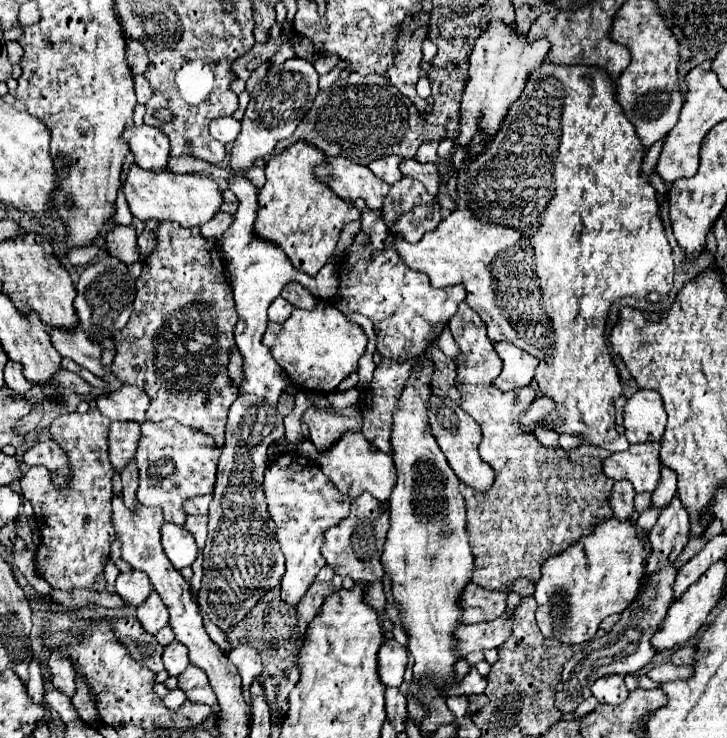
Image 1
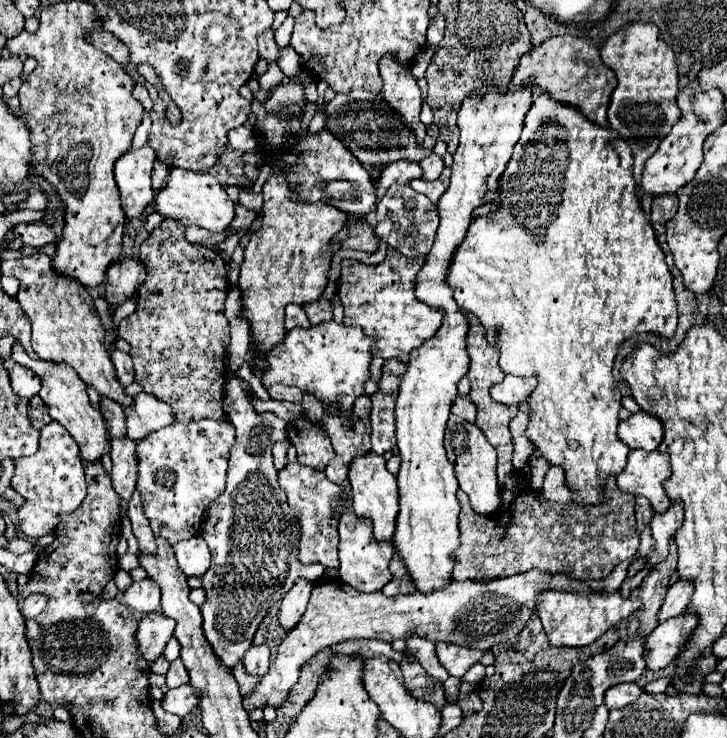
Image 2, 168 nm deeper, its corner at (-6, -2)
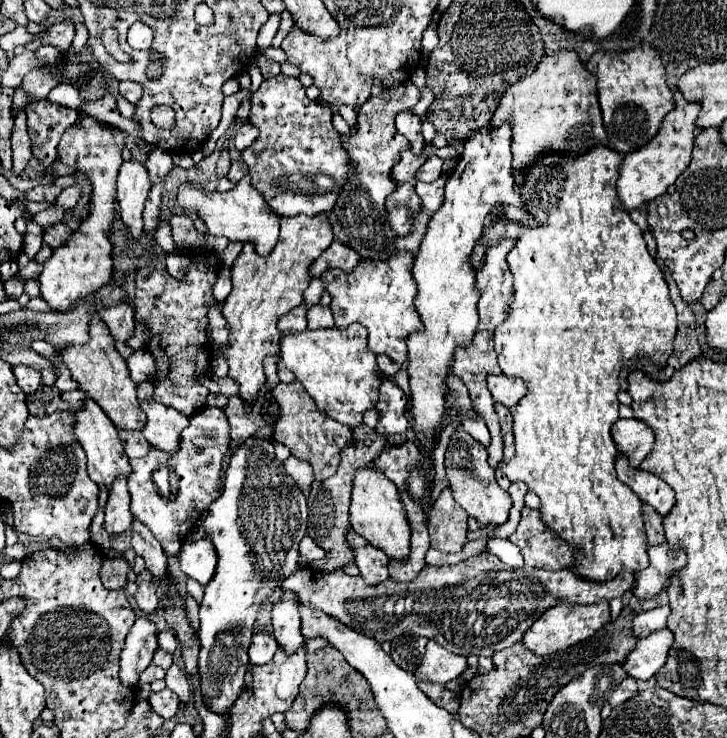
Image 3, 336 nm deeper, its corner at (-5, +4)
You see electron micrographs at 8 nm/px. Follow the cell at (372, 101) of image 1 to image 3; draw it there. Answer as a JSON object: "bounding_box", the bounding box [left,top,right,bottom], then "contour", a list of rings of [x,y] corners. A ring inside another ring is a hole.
{"bounding_box":[395,112,425,154],"contour":[[[401,112],[395,124],[397,124],[397,130],[411,142],[413,154],[423,154],[425,138],[421,134],[421,118],[415,116],[413,112]]]}

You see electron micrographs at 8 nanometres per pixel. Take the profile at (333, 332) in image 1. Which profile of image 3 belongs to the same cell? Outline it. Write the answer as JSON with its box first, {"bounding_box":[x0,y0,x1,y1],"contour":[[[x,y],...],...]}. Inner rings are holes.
{"bounding_box":[277,322,381,426],"contour":[[[357,322],[343,330],[333,326],[283,336],[277,370],[291,370],[315,400],[317,408],[347,426],[361,424],[363,412],[375,408],[379,400],[381,382],[377,378],[375,354],[367,348],[367,328]]]}

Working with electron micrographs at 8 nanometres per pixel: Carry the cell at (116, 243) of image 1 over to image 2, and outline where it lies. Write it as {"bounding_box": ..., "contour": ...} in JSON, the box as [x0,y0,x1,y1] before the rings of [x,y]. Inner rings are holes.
{"bounding_box":[106,258,146,306],"contour":[[[122,258],[110,266],[106,276],[106,300],[112,306],[120,306],[136,296],[146,278],[146,270],[138,258]]]}

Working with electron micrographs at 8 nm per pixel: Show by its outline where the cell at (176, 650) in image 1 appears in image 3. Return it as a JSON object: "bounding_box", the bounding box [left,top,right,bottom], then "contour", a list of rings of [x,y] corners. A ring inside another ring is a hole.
{"bounding_box":[165,664,191,702],"contour":[[[173,664],[165,674],[165,682],[167,682],[167,688],[173,690],[181,698],[181,702],[191,700],[191,684],[189,684],[189,678],[181,666]]]}

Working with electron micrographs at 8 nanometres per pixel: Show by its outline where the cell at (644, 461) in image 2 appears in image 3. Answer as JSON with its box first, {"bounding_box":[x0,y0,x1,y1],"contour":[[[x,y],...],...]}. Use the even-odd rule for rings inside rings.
{"bounding_box":[615,454,675,516],"contour":[[[617,454],[615,458],[615,468],[619,480],[627,484],[641,498],[641,502],[651,504],[661,516],[665,516],[673,508],[675,494],[659,476],[641,472],[641,468],[629,468],[629,460],[625,460],[625,456],[621,454]]]}

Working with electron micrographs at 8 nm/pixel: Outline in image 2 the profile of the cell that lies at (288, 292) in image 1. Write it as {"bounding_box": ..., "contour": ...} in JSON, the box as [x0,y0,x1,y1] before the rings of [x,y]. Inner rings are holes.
{"bounding_box":[304,298,332,326],"contour":[[[322,298],[320,302],[314,302],[314,304],[306,304],[304,306],[304,312],[310,318],[310,324],[312,326],[332,320],[332,304],[326,298]]]}

